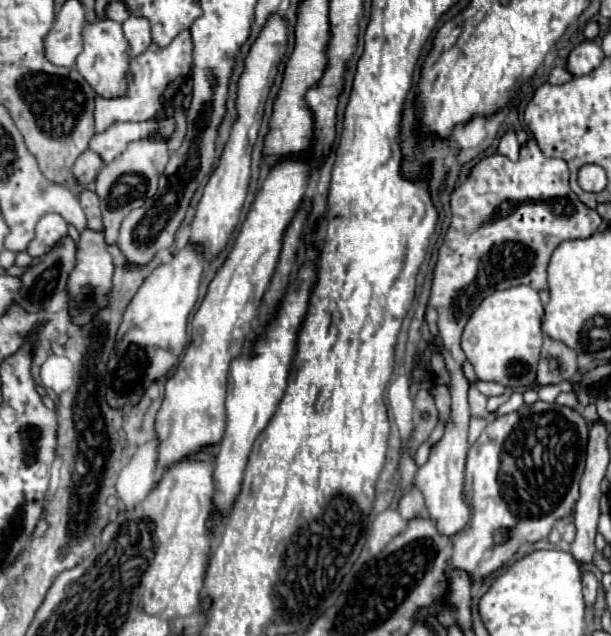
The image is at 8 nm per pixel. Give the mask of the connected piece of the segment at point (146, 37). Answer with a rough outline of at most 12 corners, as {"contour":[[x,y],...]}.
{"contour":[[130,16],[122,26],[130,56],[138,56],[152,42],[150,22]]}

